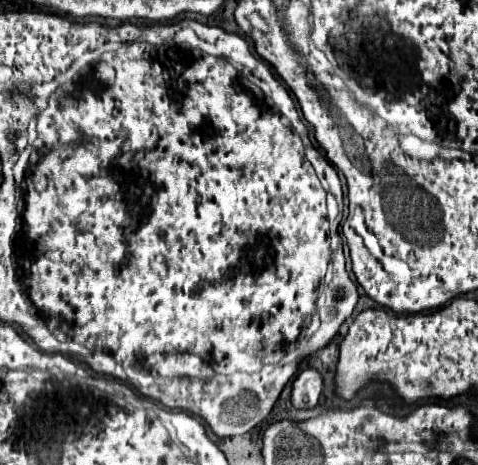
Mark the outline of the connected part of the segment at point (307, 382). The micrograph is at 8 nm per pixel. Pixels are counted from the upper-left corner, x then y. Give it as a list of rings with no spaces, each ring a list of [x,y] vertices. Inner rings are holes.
[[[307,368],[293,382],[293,392],[291,392],[293,408],[297,408],[297,410],[315,408],[321,390],[323,390],[321,374],[317,370],[313,370],[313,368]]]

